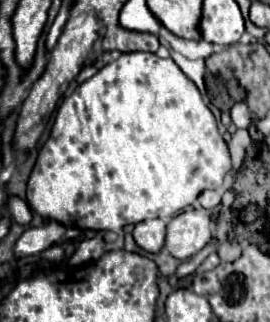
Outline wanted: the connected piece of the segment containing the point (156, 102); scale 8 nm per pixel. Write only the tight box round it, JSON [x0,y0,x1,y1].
[26,52,231,230]

